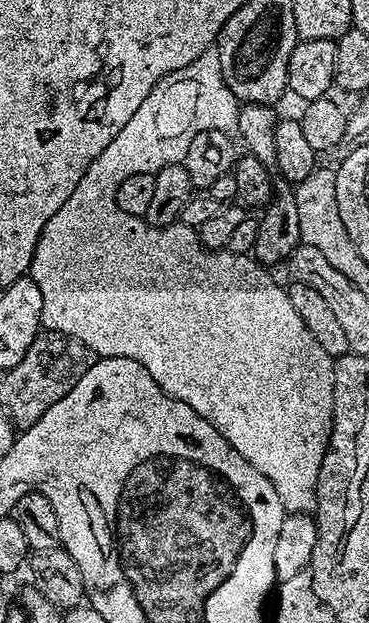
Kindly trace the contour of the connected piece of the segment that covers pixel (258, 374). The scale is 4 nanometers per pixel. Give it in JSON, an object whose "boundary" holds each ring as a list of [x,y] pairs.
{"boundary":[[[216,46],[208,47],[203,53],[199,53],[199,57],[195,57],[195,61],[191,61],[191,65],[183,65],[183,69],[159,80],[151,89],[151,93],[147,93],[143,105],[139,105],[138,111],[131,116],[131,121],[127,121],[127,125],[123,125],[123,129],[119,129],[119,137],[115,137],[115,141],[111,141],[111,145],[107,145],[107,149],[103,149],[103,153],[99,153],[99,157],[90,165],[87,173],[83,173],[83,178],[79,180],[79,185],[75,185],[71,197],[67,197],[67,201],[63,201],[62,207],[56,211],[55,217],[51,217],[51,221],[47,221],[47,225],[43,225],[41,236],[35,245],[33,260],[29,266],[28,278],[33,279],[35,285],[39,285],[39,293],[43,297],[41,326],[44,330],[58,331],[67,337],[75,337],[75,341],[87,345],[87,349],[91,349],[94,356],[103,359],[131,357],[131,361],[139,361],[139,365],[143,365],[143,369],[147,369],[147,373],[151,373],[151,377],[155,377],[155,381],[168,395],[183,401],[183,405],[191,405],[191,409],[195,409],[195,413],[199,413],[199,417],[203,417],[203,421],[215,425],[215,429],[219,429],[219,433],[231,444],[235,453],[239,453],[239,457],[251,461],[251,465],[255,465],[255,469],[259,469],[259,473],[263,473],[263,477],[267,477],[267,481],[271,481],[271,485],[275,485],[275,493],[279,493],[279,501],[283,501],[283,509],[287,513],[309,513],[317,505],[319,469],[323,465],[325,452],[329,449],[329,434],[333,424],[334,356],[328,355],[319,346],[319,341],[315,341],[315,337],[311,337],[307,325],[303,325],[299,313],[295,313],[295,305],[291,305],[288,290],[284,286],[280,287],[269,276],[272,274],[258,263],[252,254],[237,255],[228,249],[205,247],[201,243],[201,237],[196,227],[184,225],[151,227],[142,216],[123,213],[123,209],[119,209],[119,205],[115,201],[119,181],[123,181],[125,175],[147,173],[148,171],[155,173],[167,163],[182,162],[187,153],[187,145],[191,145],[191,141],[195,141],[195,136],[198,133],[203,133],[207,129],[236,132],[238,110],[239,101],[235,97],[235,93],[231,93],[231,89],[227,89],[227,81],[223,81]]]}

